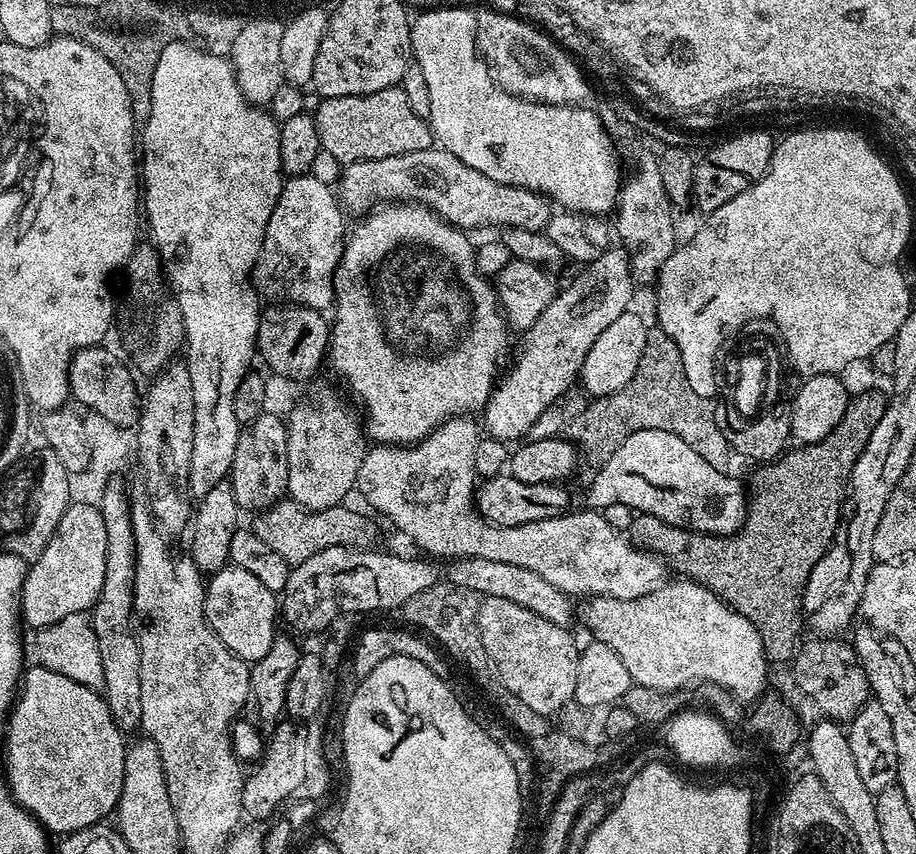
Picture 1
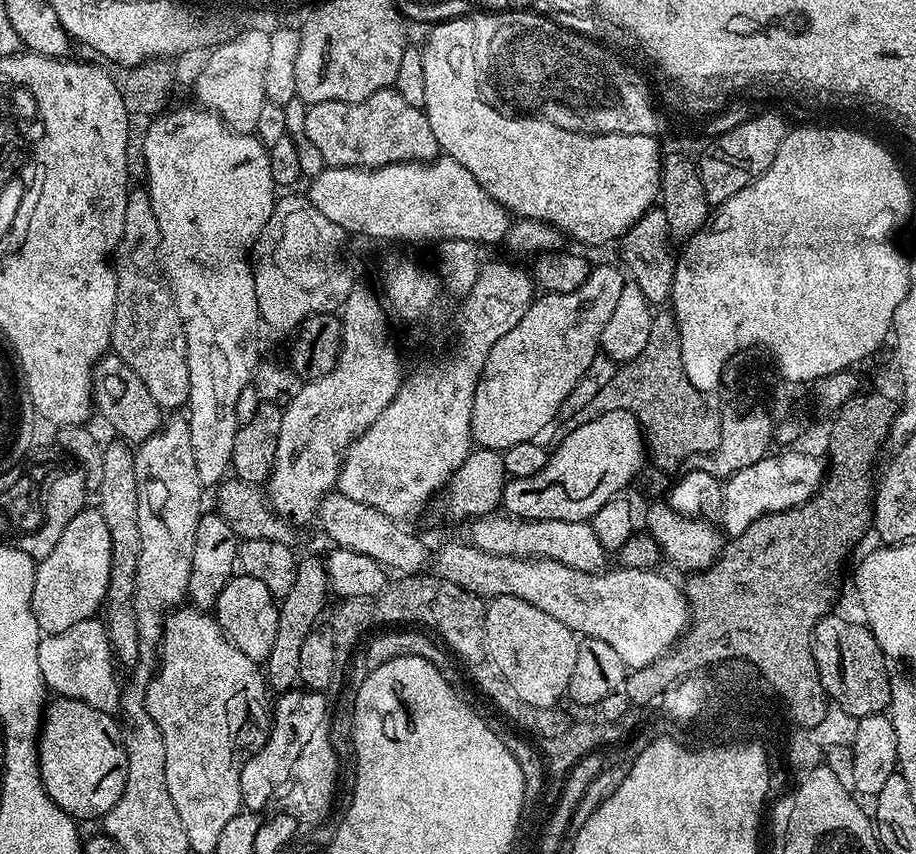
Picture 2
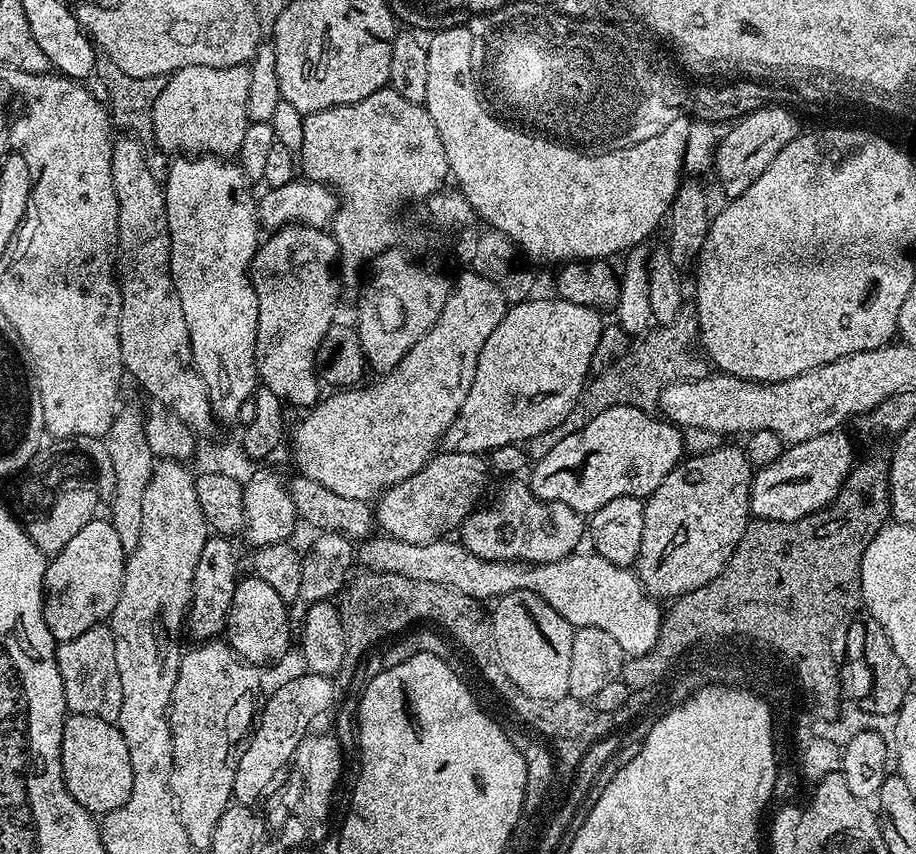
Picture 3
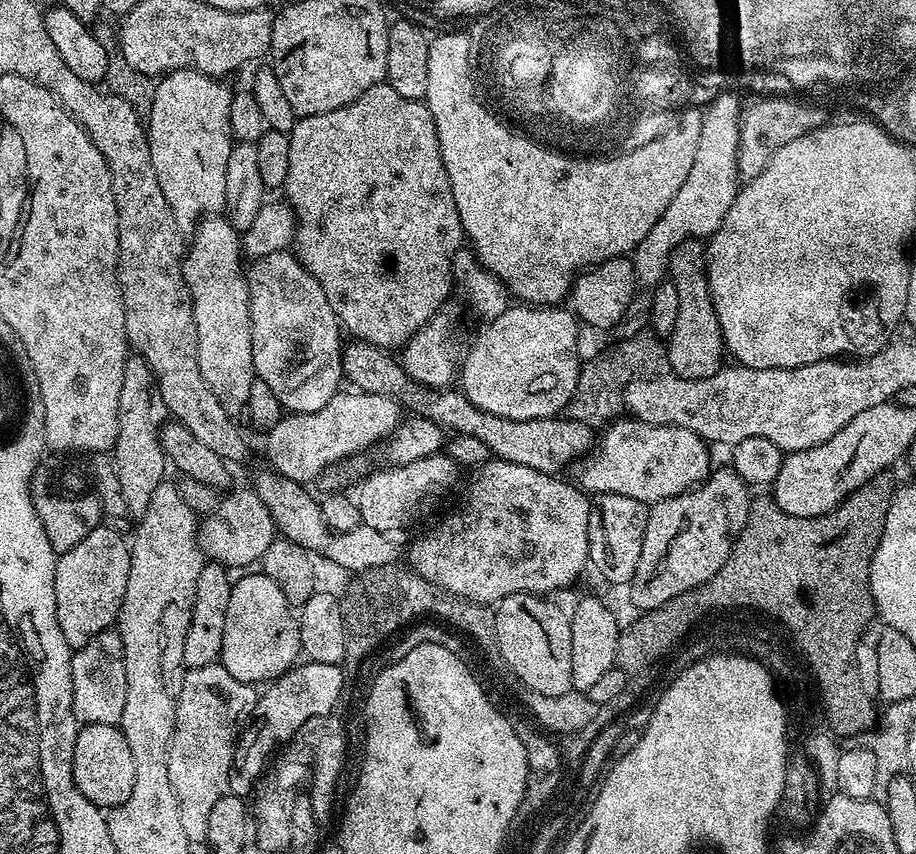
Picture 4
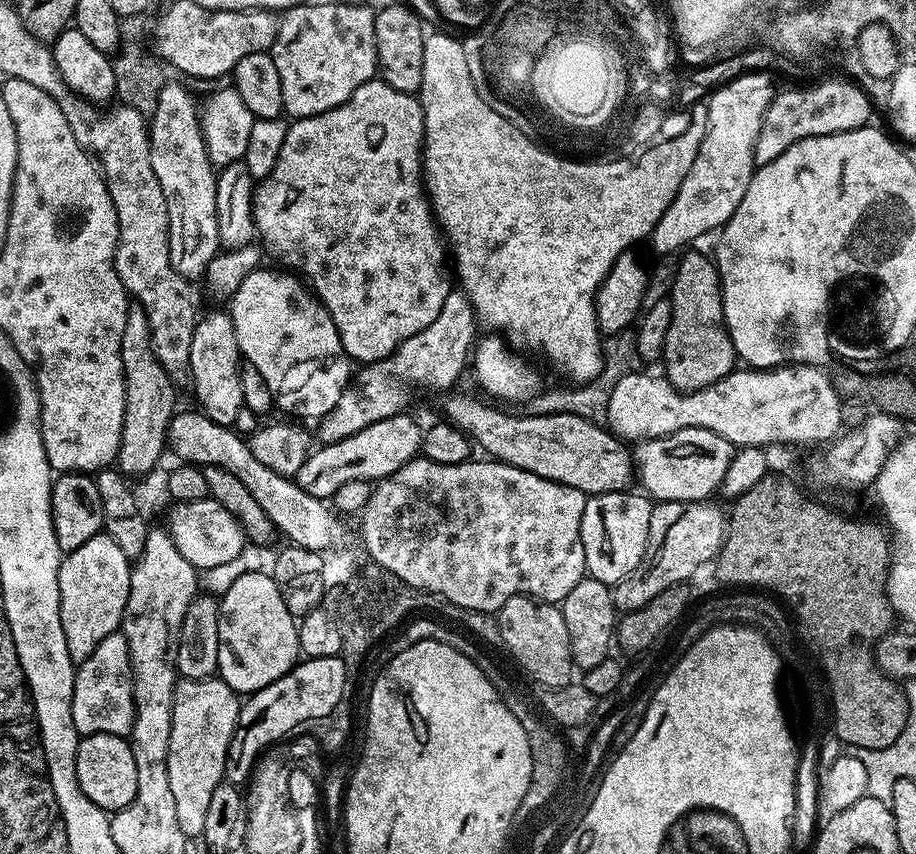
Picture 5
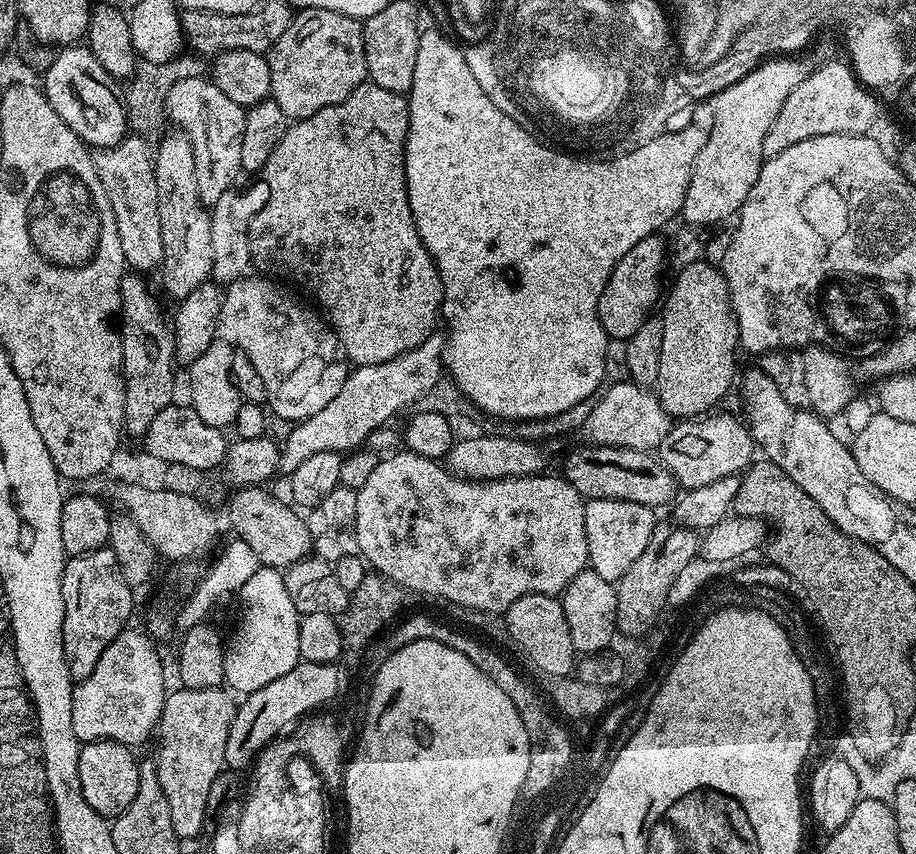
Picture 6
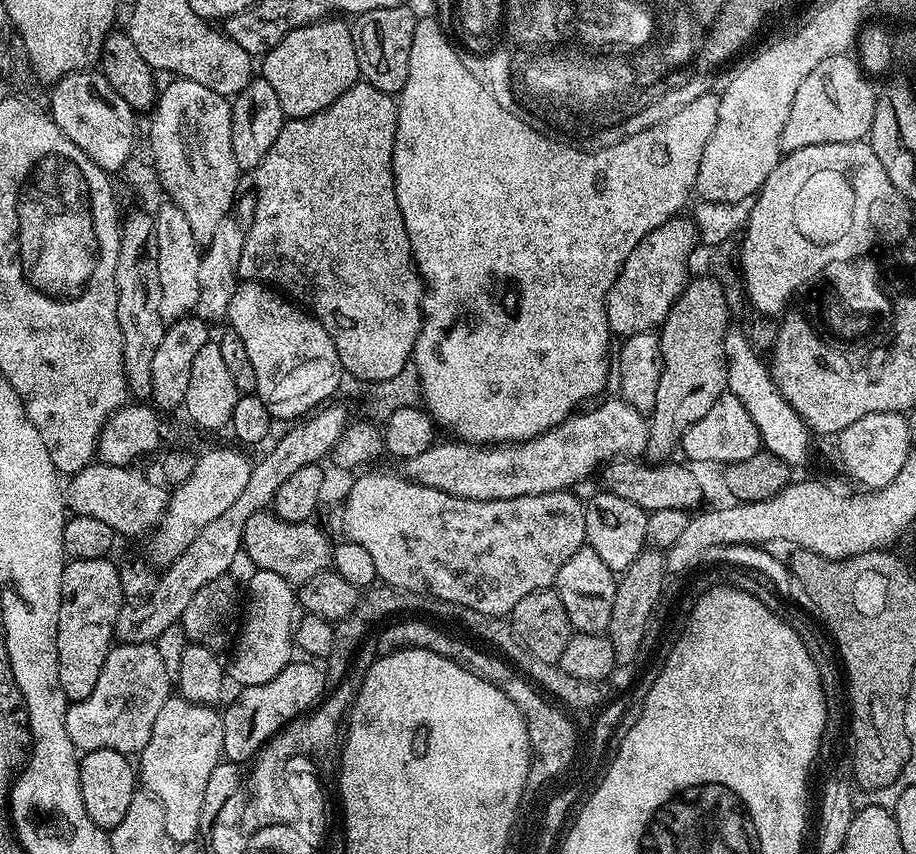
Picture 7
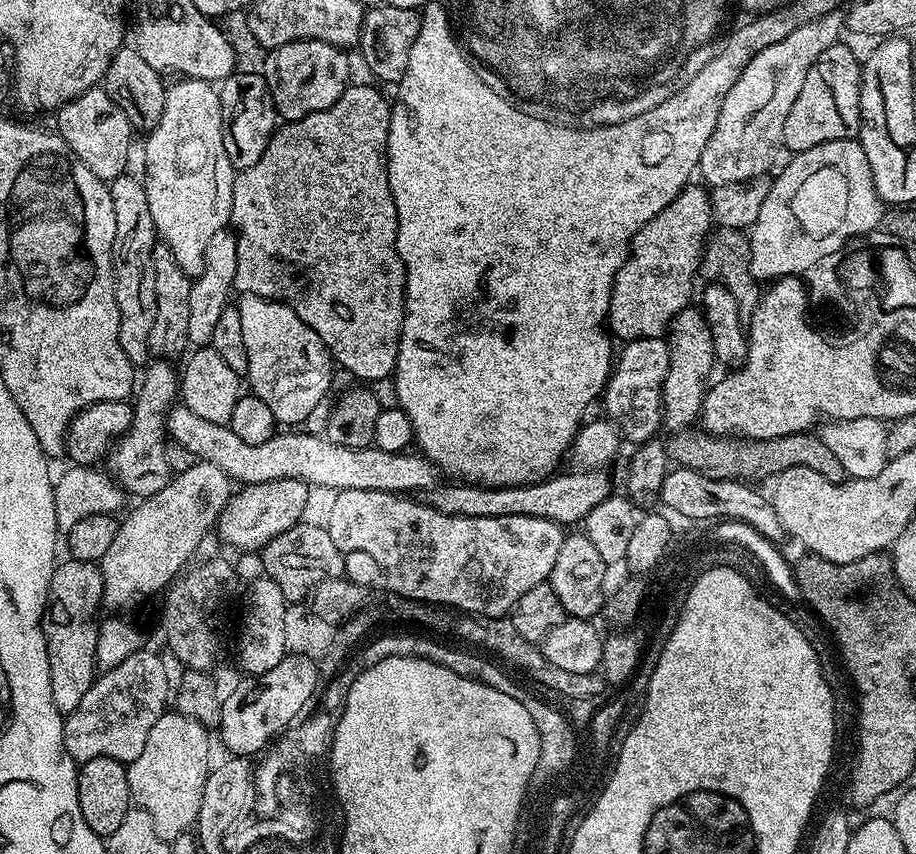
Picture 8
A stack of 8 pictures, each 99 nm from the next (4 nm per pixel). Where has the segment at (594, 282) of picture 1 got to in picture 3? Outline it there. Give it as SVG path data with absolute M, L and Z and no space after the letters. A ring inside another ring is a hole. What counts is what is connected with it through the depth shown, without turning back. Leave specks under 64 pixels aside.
M559 298L536 299L511 305L502 322L494 326L494 334L486 338L486 346L482 346L482 354L478 354L478 371L470 394L466 394L466 402L462 402L454 422L450 422L444 432L443 451L491 454L498 446L535 441L546 430L558 426L575 406L592 372L592 359L602 327L601 313L590 306L578 306Z

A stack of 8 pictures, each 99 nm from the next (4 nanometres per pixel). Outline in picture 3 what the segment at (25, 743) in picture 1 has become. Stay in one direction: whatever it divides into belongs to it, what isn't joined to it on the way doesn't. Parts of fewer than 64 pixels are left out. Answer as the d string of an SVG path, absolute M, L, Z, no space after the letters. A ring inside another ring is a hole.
M69 715L64 721L62 730L60 761L66 790L70 790L74 802L81 804L87 812L107 814L118 810L118 806L122 806L122 802L126 802L130 798L130 786L132 785L130 750L126 750L126 738L122 738L119 728L113 721L103 720L97 716Z

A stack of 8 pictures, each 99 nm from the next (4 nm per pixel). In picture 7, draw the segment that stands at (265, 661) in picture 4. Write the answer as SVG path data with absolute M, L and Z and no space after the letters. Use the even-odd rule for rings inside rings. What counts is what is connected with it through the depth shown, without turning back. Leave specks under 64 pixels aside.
M256 569L254 578L246 582L246 607L242 612L242 623L238 628L238 635L231 649L232 661L226 664L226 672L236 686L249 688L250 686L262 686L262 682L270 682L270 678L278 678L282 670L288 664L293 663L294 656L294 618L292 615L298 612L297 589L282 574L274 574L274 570Z

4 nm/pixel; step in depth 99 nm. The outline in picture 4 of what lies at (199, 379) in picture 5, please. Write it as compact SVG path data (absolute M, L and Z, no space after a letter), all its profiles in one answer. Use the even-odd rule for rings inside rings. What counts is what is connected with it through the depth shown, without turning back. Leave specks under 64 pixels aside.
M209 214L191 233L190 247L184 253L184 277L198 330L198 366L210 390L214 390L214 398L218 398L226 411L233 414L247 409L250 382L256 379L252 361L248 282L245 269L240 269L240 237L241 233L223 215Z

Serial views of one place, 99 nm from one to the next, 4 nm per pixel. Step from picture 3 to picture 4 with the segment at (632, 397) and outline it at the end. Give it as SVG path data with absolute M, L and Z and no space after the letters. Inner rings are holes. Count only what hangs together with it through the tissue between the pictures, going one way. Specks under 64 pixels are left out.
M647 331L640 332L634 338L616 340L613 345L613 348L598 353L589 364L587 361L581 367L578 384L566 409L567 419L577 420L589 426L607 425L617 419L619 412L616 411L621 411L624 387L635 380L657 375L666 360L665 345Z

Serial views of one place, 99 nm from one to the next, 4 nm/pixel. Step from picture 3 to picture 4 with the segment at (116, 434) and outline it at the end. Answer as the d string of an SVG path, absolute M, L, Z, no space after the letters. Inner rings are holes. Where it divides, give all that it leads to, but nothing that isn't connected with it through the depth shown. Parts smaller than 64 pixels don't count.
M129 355L122 370L122 391L118 397L118 438L110 453L129 517L138 518L146 514L146 506L150 506L150 494L154 494L154 490L165 483L166 461L160 445L160 431L168 419L166 402L162 402L154 370L150 370L141 356Z

